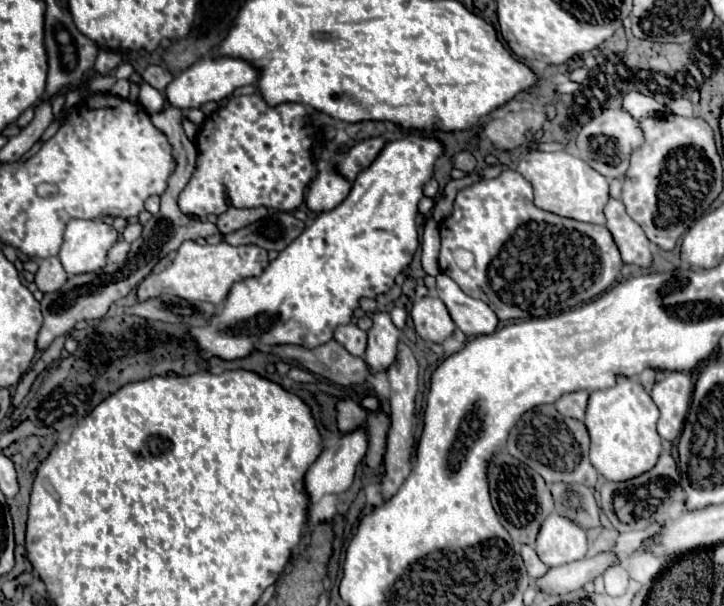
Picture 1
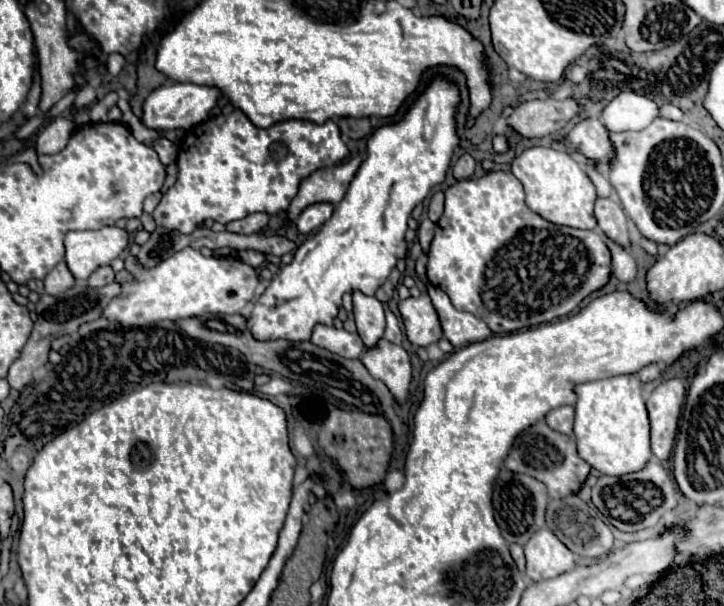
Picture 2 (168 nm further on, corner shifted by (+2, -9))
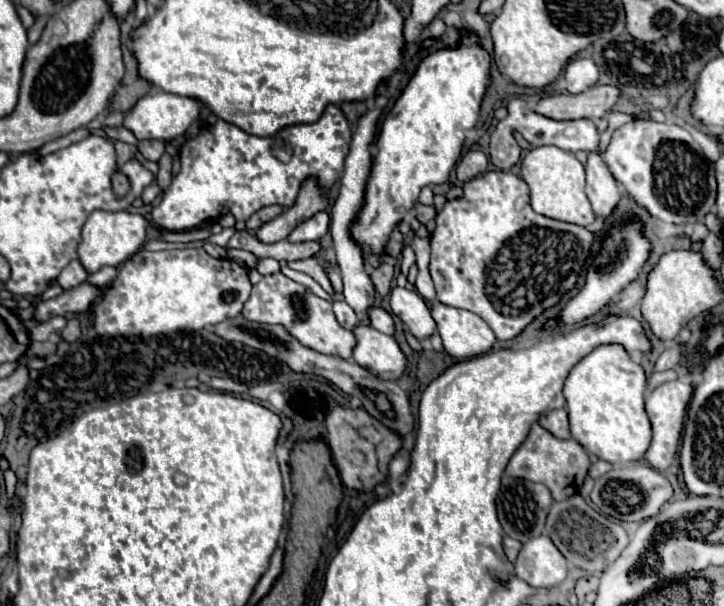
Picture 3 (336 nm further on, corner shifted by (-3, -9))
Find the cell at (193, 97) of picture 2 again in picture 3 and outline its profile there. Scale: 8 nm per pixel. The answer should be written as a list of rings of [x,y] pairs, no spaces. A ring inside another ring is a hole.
[[[160,90],[140,98],[136,106],[124,116],[124,126],[136,136],[136,140],[172,140],[182,136],[192,122],[198,120],[200,104],[190,98],[178,98],[176,94],[162,94]]]

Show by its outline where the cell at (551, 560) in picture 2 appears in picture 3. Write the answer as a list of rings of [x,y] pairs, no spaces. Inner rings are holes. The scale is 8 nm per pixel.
[[[542,534],[522,546],[514,562],[514,572],[532,588],[552,588],[566,578],[568,564],[550,538]]]

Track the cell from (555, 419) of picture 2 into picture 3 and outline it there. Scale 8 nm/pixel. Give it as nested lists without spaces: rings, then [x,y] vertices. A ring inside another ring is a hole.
[[[552,410],[544,416],[540,416],[538,424],[548,430],[550,434],[554,434],[556,438],[570,438],[570,430],[568,430],[568,414],[566,410]]]

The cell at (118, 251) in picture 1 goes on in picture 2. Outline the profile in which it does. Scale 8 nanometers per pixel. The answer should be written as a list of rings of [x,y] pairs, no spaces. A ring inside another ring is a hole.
[[[101,266],[89,276],[89,286],[99,288],[99,286],[105,286],[105,284],[109,284],[113,280],[115,280],[115,270],[111,266]]]

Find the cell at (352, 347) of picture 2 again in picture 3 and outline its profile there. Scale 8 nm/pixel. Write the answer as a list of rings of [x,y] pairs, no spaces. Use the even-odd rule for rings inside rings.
[[[278,272],[278,274],[272,274],[272,276],[262,276],[262,280],[252,286],[250,298],[246,300],[246,304],[242,308],[242,316],[250,322],[280,324],[302,346],[312,348],[316,352],[330,354],[330,356],[340,356],[340,358],[350,358],[352,348],[354,348],[354,334],[350,334],[350,330],[338,326],[330,306],[332,304],[328,300],[314,296],[302,284],[298,284],[290,278],[286,278],[282,272]],[[304,312],[308,312],[306,320],[304,320]]]

